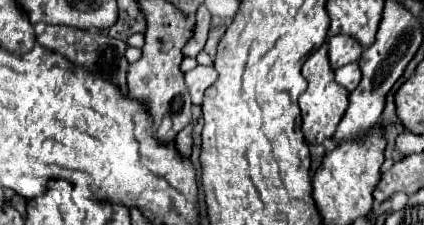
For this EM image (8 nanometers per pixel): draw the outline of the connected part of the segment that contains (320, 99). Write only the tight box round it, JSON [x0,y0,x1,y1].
[299,44,349,144]

